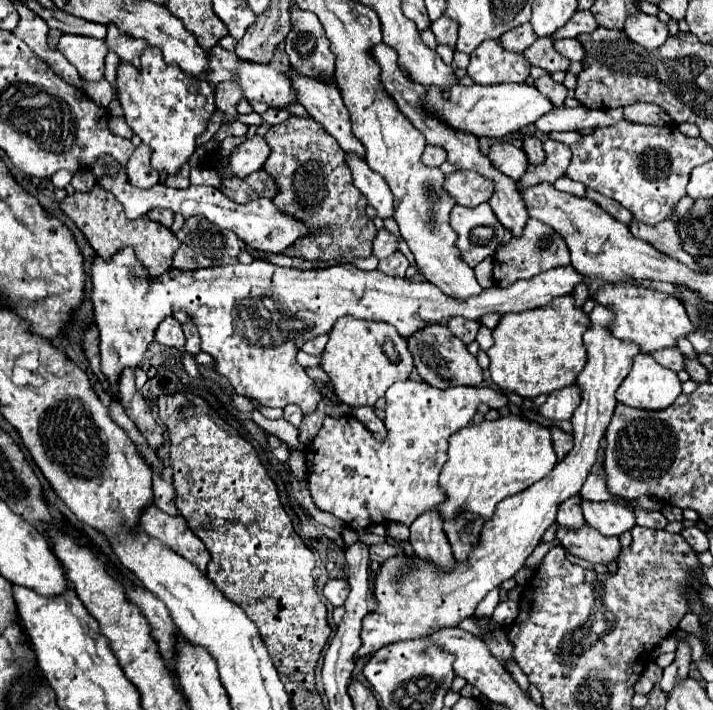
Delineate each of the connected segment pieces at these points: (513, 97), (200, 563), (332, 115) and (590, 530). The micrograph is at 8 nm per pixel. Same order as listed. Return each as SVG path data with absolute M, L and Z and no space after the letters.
M504 83L504 85L454 85L450 91L450 99L440 95L438 87L428 87L424 105L434 115L440 115L448 127L456 127L456 131L468 131L476 137L504 137L512 131L524 129L532 125L536 119L554 109L554 105L536 91L534 85L526 83Z
M150 505L142 511L140 527L150 537L164 541L172 551L192 561L202 573L206 573L210 553L206 551L204 543L190 531L182 515L166 515L156 505Z
M288 75L292 89L296 93L296 101L300 101L302 107L318 121L322 123L324 129L328 129L338 145L344 151L356 151L358 155L364 157L364 149L360 141L352 135L352 125L350 125L350 115L346 105L342 103L340 89L318 81L318 79L308 79L302 75Z
M582 525L580 529L556 529L556 539L562 543L562 547L572 553L574 557L586 559L590 563L612 563L618 561L618 555L622 551L618 537L606 537L598 529L590 525Z

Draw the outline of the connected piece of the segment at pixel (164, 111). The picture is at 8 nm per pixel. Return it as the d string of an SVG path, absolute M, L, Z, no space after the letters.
M158 47L142 51L142 69L120 61L116 73L116 99L124 109L124 119L130 129L152 147L152 167L174 175L184 161L196 151L196 137L206 129L210 115L216 109L214 89L208 81L190 77L176 63L166 63Z

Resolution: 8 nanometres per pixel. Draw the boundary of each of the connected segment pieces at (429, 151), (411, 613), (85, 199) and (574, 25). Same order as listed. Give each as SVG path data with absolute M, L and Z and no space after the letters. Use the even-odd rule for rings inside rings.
M426 145L424 149L424 155L422 155L422 161L426 165L432 165L432 167L440 167L444 161L446 161L446 151L442 147L434 147L434 145Z
M594 307L590 313L592 325L584 333L584 345L588 351L588 363L578 375L578 385L582 389L582 401L572 415L574 425L574 449L560 461L546 479L536 481L532 487L504 499L498 503L492 519L488 519L480 531L478 541L474 543L466 561L454 561L452 571L442 571L438 565L420 559L416 553L410 553L404 541L408 541L408 527L400 523L388 525L388 537L394 539L394 547L400 549L392 559L386 559L380 565L380 571L374 579L374 599L376 611L368 613L362 619L362 647L356 651L354 659L366 657L384 645L426 637L444 627L456 627L462 619L472 617L476 605L502 581L514 577L514 573L524 565L526 557L540 543L544 531L556 521L558 505L578 495L600 449L600 441L606 433L606 427L616 409L616 389L626 379L632 367L632 357L638 353L638 345L630 341L616 339L610 331L612 311L608 307Z
M94 185L94 189L88 193L68 195L66 199L60 201L60 209L76 223L76 227L84 233L90 247L100 257L112 257L120 247L130 245L130 247L134 247L136 257L146 265L146 269L150 271L152 277L160 277L164 271L172 269L172 255L180 247L180 241L174 237L174 233L170 229L166 229L164 225L150 221L146 215L130 221L124 215L122 205L116 201L116 197L110 191L106 191L104 187Z
M576 11L572 15L572 19L566 23L564 29L560 29L556 35L552 35L552 39L564 39L564 37L576 37L580 33L586 33L586 31L594 31L598 25L596 25L596 19L590 11Z

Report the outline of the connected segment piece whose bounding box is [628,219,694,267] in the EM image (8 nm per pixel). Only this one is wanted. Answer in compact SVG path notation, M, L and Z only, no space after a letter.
M632 219L630 221L630 233L634 237L640 237L640 239L646 239L648 243L652 243L658 251L666 253L668 257L692 267L694 263L694 257L690 257L682 245L680 245L680 237L676 235L676 225L668 219L668 221L662 221L662 223L656 223L656 225L646 225L646 223L640 223L638 219Z

